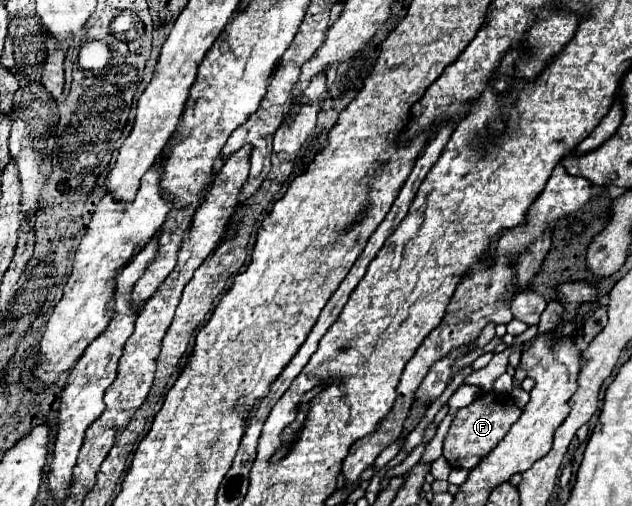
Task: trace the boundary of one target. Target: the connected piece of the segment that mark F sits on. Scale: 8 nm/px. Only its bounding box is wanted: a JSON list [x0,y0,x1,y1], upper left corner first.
[443,391,521,469]

